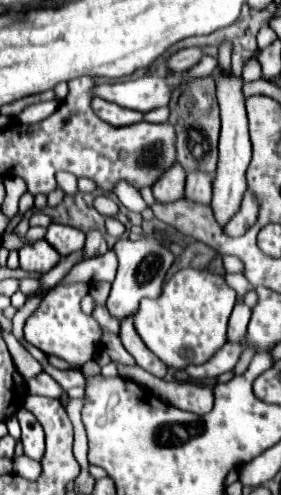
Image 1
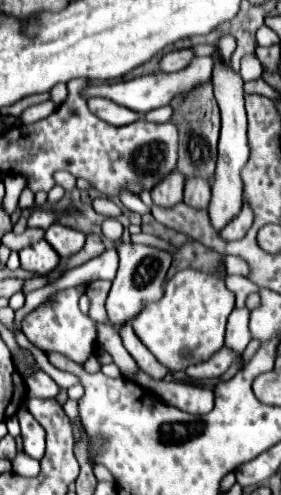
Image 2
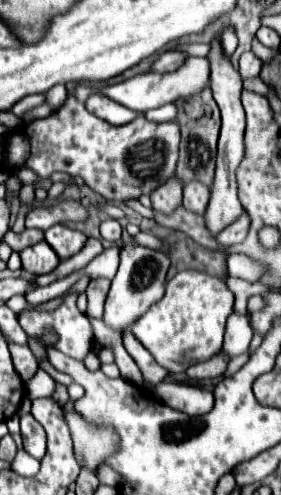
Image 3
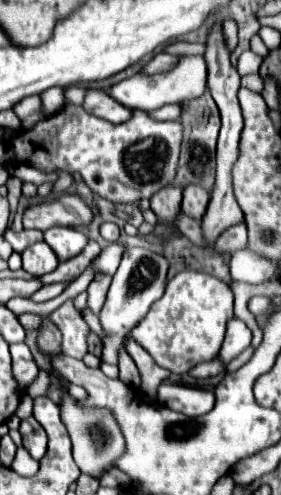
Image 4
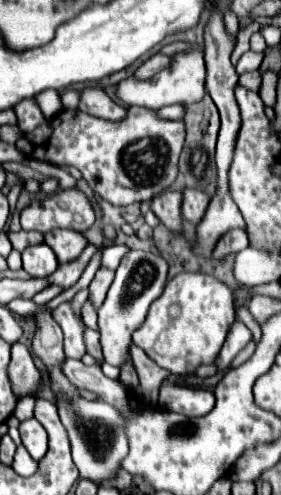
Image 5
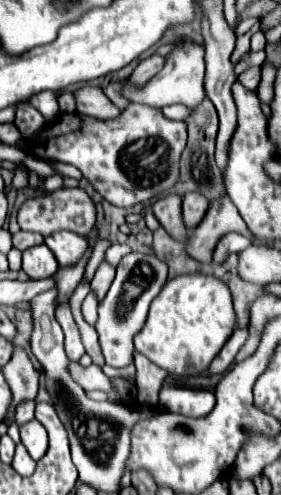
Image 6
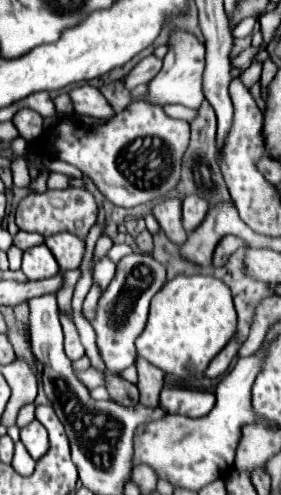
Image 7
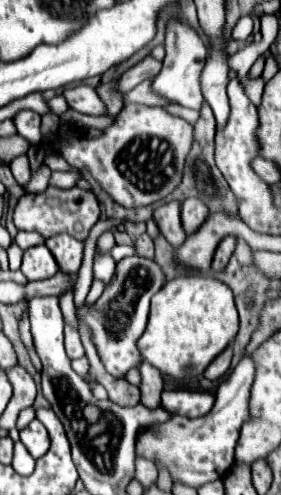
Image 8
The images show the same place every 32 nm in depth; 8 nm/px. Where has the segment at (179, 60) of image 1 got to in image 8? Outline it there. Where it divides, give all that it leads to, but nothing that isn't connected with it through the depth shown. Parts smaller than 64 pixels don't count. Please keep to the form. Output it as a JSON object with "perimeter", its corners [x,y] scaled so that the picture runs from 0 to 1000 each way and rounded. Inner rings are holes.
{"perimeter":[[[520,113],[505,125],[491,125],[477,137],[463,137],[427,162],[420,162],[420,178],[434,186],[463,186],[477,174],[491,174],[498,166],[527,162],[527,158],[548,158],[569,141],[577,125],[541,117],[541,113]]]}

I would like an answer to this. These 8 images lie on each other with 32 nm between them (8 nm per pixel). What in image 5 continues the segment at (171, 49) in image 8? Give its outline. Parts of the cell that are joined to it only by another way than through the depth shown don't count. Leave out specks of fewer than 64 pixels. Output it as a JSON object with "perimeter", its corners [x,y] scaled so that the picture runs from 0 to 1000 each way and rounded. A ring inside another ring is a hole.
{"perimeter":[[[719,105],[626,109],[612,129],[584,145],[562,145],[555,154],[541,154],[527,162],[491,162],[484,154],[434,162],[413,174],[413,194],[448,214],[505,214],[505,218],[534,218],[534,222],[562,222],[562,218],[598,214],[598,210],[683,210],[733,190],[726,162],[733,162],[733,133],[726,133]]]}

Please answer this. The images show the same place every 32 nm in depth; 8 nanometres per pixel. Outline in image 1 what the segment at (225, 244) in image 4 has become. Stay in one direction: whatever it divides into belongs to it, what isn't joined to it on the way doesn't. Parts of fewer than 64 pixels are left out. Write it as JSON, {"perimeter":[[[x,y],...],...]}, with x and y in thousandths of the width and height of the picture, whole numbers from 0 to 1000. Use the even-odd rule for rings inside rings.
{"perimeter":[[[883,384],[883,388],[868,392],[868,404],[861,404],[854,424],[847,424],[847,428],[819,440],[819,448],[804,453],[804,469],[826,473],[826,477],[868,473],[868,469],[911,448],[918,424],[925,424],[925,412],[918,412],[911,396],[897,396],[897,388]]]}

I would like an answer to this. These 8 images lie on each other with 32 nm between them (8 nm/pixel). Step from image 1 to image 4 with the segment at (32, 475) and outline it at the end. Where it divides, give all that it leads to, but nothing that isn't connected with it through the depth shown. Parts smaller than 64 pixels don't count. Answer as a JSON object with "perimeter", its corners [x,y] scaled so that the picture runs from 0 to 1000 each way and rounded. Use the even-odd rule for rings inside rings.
{"perimeter":[[[71,901],[64,905],[64,913],[57,913],[57,925],[50,925],[50,933],[43,933],[43,949],[50,954],[64,954],[64,958],[78,958],[78,962],[114,962],[114,958],[128,958],[135,954],[135,933]]]}

